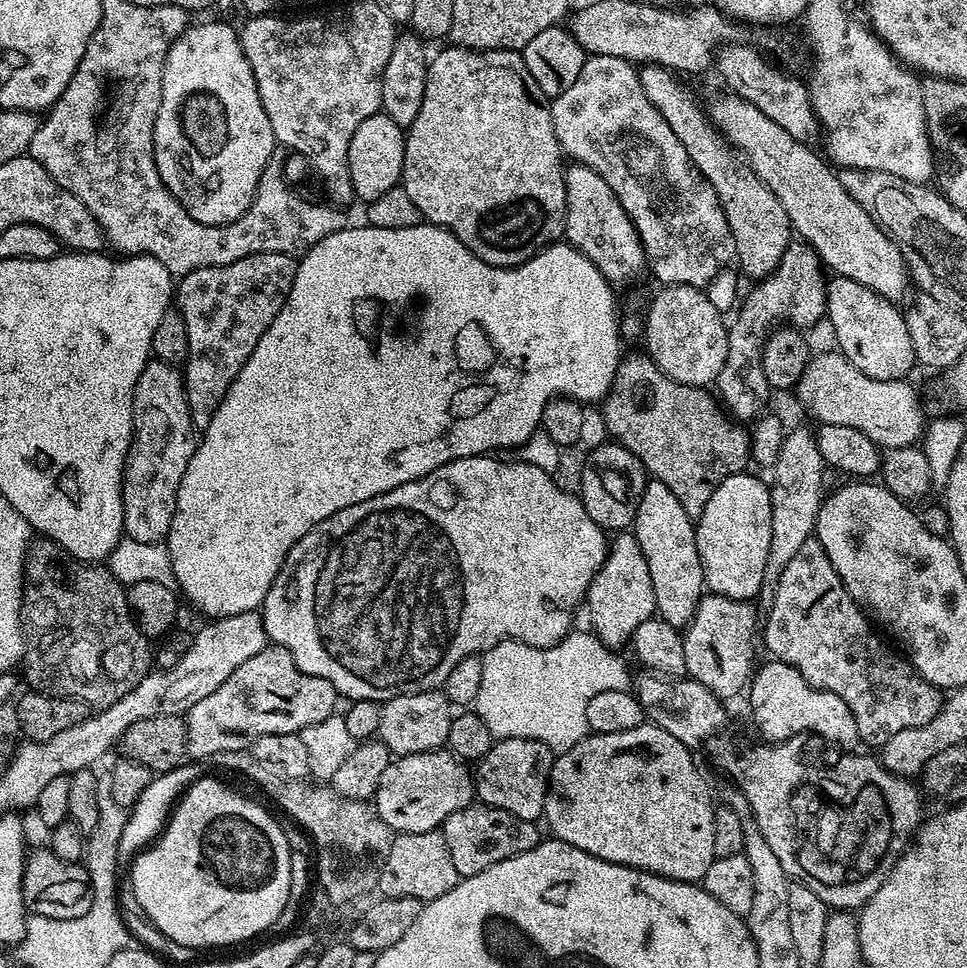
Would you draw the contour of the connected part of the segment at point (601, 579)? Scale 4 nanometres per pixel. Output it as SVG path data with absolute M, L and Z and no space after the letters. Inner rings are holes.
M625 530L608 545L608 557L602 562L598 574L588 587L586 609L591 631L607 648L620 650L632 639L634 630L656 615L654 586L650 586L650 570L646 567L646 554L638 546L635 535Z

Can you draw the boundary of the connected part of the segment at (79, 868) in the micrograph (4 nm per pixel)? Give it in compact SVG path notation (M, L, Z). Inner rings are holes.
M51 847L36 848L33 852L31 849L24 865L22 898L25 909L33 916L59 920L82 918L82 914L86 914L92 905L92 879L83 863L62 862L62 858L58 858Z

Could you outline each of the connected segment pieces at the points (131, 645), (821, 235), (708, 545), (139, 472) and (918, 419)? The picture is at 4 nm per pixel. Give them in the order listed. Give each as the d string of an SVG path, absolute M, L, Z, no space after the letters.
M47 538L33 539L28 546L27 554L24 555L22 631L24 634L23 683L25 680L28 683L27 687L33 692L40 692L44 696L63 696L69 700L80 700L83 704L89 705L96 710L110 707L114 702L118 702L118 698L122 698L122 694L130 694L130 690L134 690L134 686L138 686L138 682L142 682L142 678L148 675L154 664L153 649L151 647L148 649L149 637L142 635L140 632L140 627L136 624L132 615L132 609L126 606L125 585L116 579L114 572L108 568L107 570L104 569L104 566L96 562L81 562L69 558L68 552L62 550L62 546L58 546Z
M723 95L712 105L707 105L708 115L712 117L717 132L747 160L754 174L758 174L758 178L766 182L774 198L782 202L782 210L786 210L793 233L820 255L820 261L829 273L850 278L874 290L885 300L900 302L904 291L908 286L910 288L908 263L902 258L896 243L872 221L870 214L866 214L866 210L862 210L862 206L858 206L858 202L854 202L854 198L846 194L846 186L842 186L837 169L805 141L790 138L790 134L786 134L786 130L782 130L778 122L770 122L770 118L766 118L766 114L758 110L758 106L750 106L750 102L746 102L741 96Z
M745 470L726 478L714 494L710 494L710 502L706 502L706 510L702 510L700 519L695 521L696 541L698 542L698 558L702 558L702 574L704 575L704 587L709 593L734 598L735 600L755 601L760 594L762 578L766 574L766 554L770 554L770 498L772 497L769 485L764 484L756 476L751 476L751 471Z
M149 359L132 399L132 445L124 463L122 486L125 537L146 543L158 543L167 537L176 509L178 486L198 443L192 435L194 429L181 369L175 364Z
M831 351L820 352L817 356L815 353L809 359L794 389L794 395L817 416L817 421L834 426L854 426L854 430L862 430L866 438L884 450L915 445L923 437L926 419L920 396L908 385L909 381L870 378L839 351Z

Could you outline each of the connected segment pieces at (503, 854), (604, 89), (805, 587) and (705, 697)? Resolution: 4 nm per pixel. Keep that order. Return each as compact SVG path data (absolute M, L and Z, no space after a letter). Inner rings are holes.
M473 802L465 806L462 810L454 810L450 818L446 818L442 825L442 831L446 838L446 846L450 850L450 858L454 862L455 868L461 878L473 876L506 858L514 858L526 850L534 850L534 846L539 844L542 839L542 833L536 829L537 825L526 818L514 818L506 810L498 810L489 804Z
M588 56L582 74L578 74L578 82L574 82L566 94L555 97L550 107L561 153L569 161L590 166L606 178L616 192L618 202L622 202L630 222L634 222L638 230L647 271L653 272L661 280L661 285L681 284L704 290L718 273L733 263L736 247L726 214L718 202L718 194L714 194L704 175L692 165L666 118L662 118L650 98L646 98L640 73L633 65L622 58Z
M814 538L802 542L802 546L798 546L798 554L794 554L786 570L782 570L774 602L767 608L766 616L768 621L762 624L762 644L764 642L768 647L767 655L783 664L794 666L798 674L810 682L810 686L838 694L838 698L846 702L850 714L854 714L858 734L865 745L881 746L902 730L925 725L938 714L945 702L946 696L941 689L923 680L903 655L895 656L876 637L877 629L873 621L854 602L854 598L850 598L842 578L838 578L834 566L830 566L830 558L826 558L822 542Z
M644 674L634 684L634 694L640 699L645 717L662 730L674 734L687 748L699 750L707 736L716 736L728 724L725 705L706 686L691 678L669 678Z

